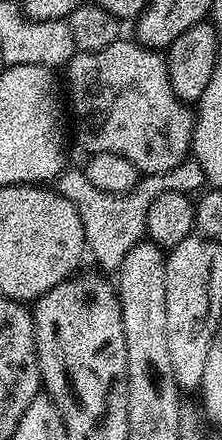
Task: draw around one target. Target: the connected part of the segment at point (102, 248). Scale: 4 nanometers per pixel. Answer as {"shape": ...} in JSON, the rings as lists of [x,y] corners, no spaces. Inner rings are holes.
{"shape":[[[188,158],[178,164],[173,170],[162,172],[161,175],[144,175],[133,191],[123,195],[105,194],[97,186],[93,186],[85,178],[82,169],[64,169],[56,179],[55,190],[62,194],[66,200],[73,202],[74,208],[81,218],[84,245],[88,253],[104,271],[116,271],[125,254],[129,252],[140,240],[144,239],[147,230],[149,206],[154,199],[163,193],[198,193],[204,186],[199,182],[201,166],[194,158]]]}

